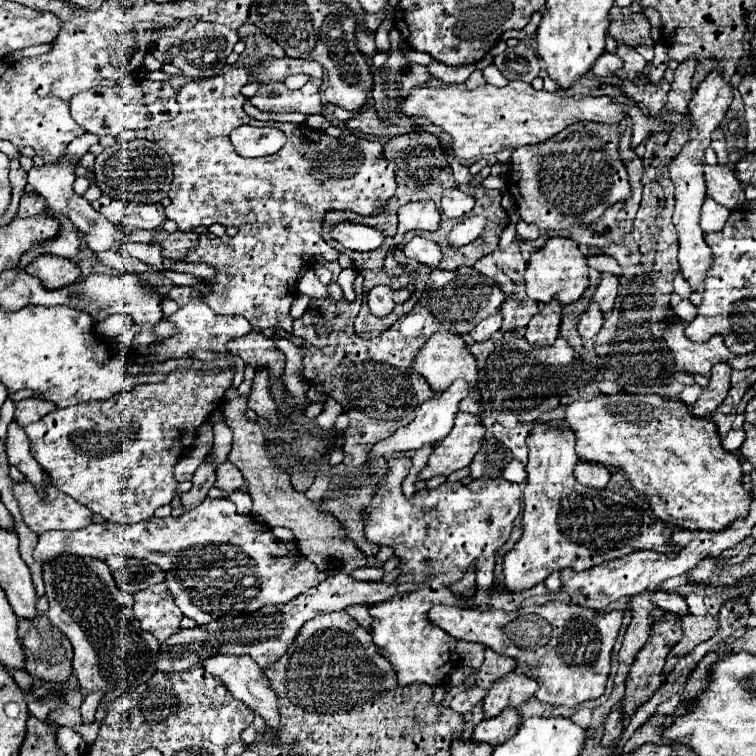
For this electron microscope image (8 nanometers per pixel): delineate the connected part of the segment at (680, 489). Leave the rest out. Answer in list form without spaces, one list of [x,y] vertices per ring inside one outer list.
[[[597,394],[587,402],[567,404],[563,424],[577,434],[579,460],[623,470],[633,490],[649,500],[655,516],[671,526],[721,532],[749,514],[751,492],[743,486],[741,458],[719,444],[717,428],[709,418],[693,416],[691,408],[681,400],[667,400],[657,394]]]

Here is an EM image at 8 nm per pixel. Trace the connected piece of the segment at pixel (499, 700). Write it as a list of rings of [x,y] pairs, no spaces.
[[[511,672],[499,678],[483,700],[485,718],[499,716],[505,708],[521,710],[521,706],[535,694],[537,688],[539,688],[537,682],[533,678],[527,678],[525,674]]]

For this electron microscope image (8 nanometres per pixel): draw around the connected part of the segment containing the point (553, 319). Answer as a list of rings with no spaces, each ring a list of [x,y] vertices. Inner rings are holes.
[[[551,300],[545,304],[543,310],[539,310],[527,326],[525,340],[533,346],[547,346],[553,344],[559,334],[559,320],[561,320],[561,304],[557,300]]]

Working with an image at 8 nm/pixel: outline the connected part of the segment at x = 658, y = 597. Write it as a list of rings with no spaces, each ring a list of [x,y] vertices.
[[[655,592],[655,594],[653,594],[653,602],[655,602],[661,610],[675,612],[677,616],[689,614],[689,606],[687,606],[685,598],[679,596],[679,594],[673,594],[673,592]]]

